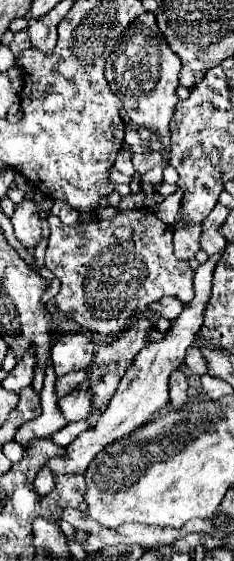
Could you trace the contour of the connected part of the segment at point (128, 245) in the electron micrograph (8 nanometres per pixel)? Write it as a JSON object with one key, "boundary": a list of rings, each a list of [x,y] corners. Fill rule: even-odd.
{"boundary":[[[136,208],[124,210],[114,220],[92,220],[88,224],[62,224],[58,216],[48,216],[50,236],[46,248],[46,268],[54,272],[54,276],[62,282],[60,292],[56,296],[56,306],[76,324],[86,330],[98,332],[102,336],[118,336],[126,326],[130,326],[130,318],[138,318],[138,314],[146,314],[152,302],[158,302],[164,296],[176,296],[184,304],[194,298],[194,270],[188,262],[176,259],[173,253],[173,233],[170,226],[156,218],[150,210]],[[118,226],[132,228],[132,238],[128,242],[120,242],[114,236]]]}

